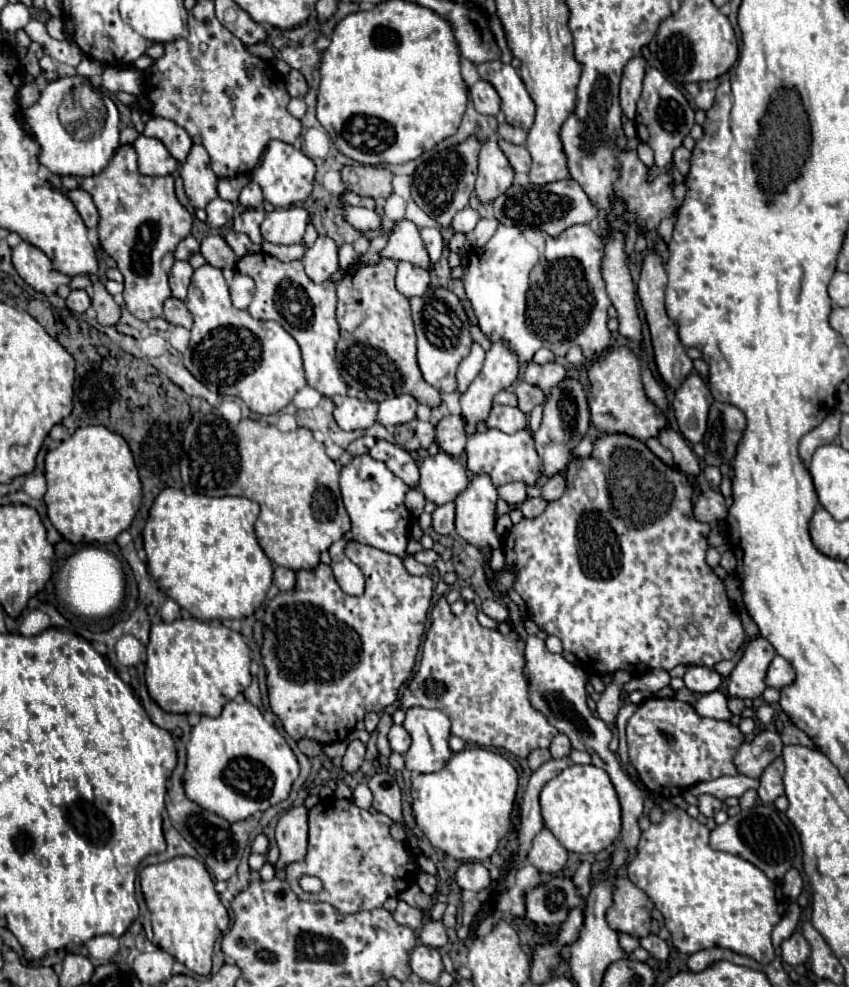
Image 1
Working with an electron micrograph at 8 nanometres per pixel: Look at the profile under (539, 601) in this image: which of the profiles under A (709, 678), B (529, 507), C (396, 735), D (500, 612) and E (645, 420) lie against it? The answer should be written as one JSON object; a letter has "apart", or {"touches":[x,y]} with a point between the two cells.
{"A":{"touches":[700,665]},"B":{"touches":[539,515]},"C":"apart","D":"apart","E":{"touches":[623,433]}}

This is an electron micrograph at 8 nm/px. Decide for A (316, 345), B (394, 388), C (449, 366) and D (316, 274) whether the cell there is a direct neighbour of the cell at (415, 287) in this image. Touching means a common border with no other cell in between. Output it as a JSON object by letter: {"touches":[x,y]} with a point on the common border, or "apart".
{"A":"apart","B":{"touches":[396,286]},"C":{"touches":[421,296]},"D":"apart"}

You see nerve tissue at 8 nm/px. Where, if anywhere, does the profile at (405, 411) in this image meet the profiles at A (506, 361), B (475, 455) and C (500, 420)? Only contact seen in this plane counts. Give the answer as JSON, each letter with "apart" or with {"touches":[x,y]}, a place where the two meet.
{"A":"apart","B":"apart","C":"apart"}

